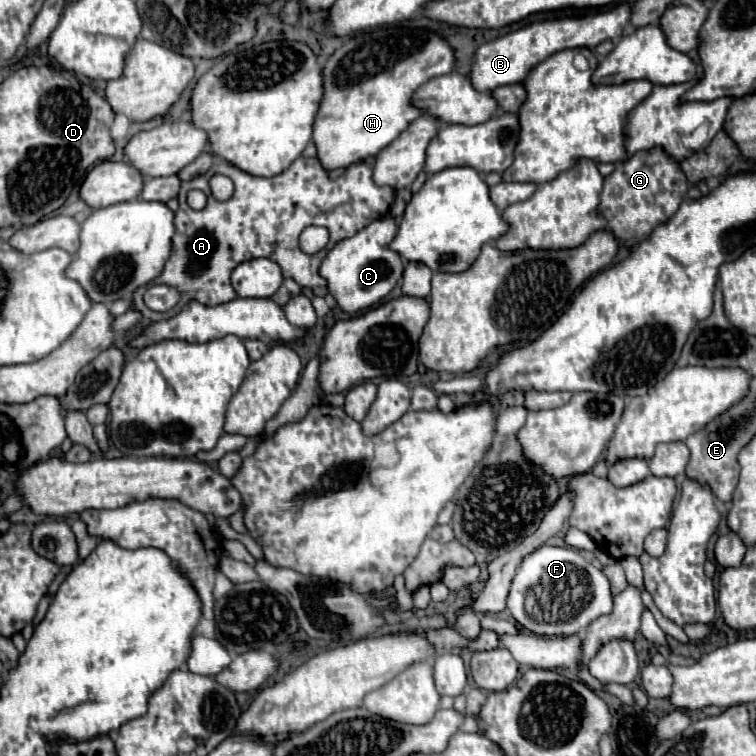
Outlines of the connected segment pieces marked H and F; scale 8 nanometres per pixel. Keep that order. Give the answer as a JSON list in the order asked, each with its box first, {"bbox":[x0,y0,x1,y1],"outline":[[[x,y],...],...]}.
[{"bbox":[312,25,454,171],"outline":[[[392,25],[388,29],[372,29],[354,35],[348,43],[336,49],[322,67],[322,83],[324,97],[318,107],[318,115],[314,119],[314,135],[312,141],[318,149],[318,159],[322,159],[322,167],[326,171],[342,169],[352,163],[358,163],[366,157],[374,157],[380,149],[392,143],[422,111],[410,107],[412,93],[426,81],[436,75],[446,75],[454,71],[454,55],[444,39],[426,29],[400,29],[400,25]]]},{"bbox":[506,545,614,637],"outline":[[[542,545],[522,561],[506,605],[512,617],[534,635],[568,637],[586,629],[598,615],[610,613],[614,597],[608,577],[588,563],[578,549]]]}]

